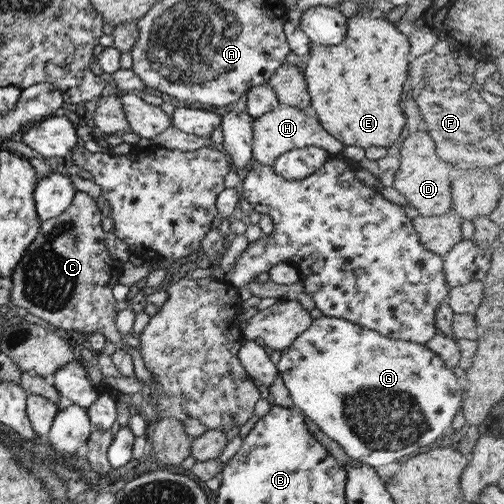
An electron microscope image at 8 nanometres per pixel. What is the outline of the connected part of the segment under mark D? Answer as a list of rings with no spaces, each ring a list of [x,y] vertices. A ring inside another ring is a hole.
[[[423,128],[402,140],[399,167],[391,186],[402,194],[421,216],[442,215],[451,210],[452,205],[450,181],[454,175],[454,169],[438,158],[433,141],[429,132]]]

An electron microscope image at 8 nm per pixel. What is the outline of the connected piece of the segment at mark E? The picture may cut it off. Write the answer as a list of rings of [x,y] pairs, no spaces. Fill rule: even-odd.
[[[365,9],[346,19],[346,35],[339,44],[310,43],[302,76],[310,109],[323,130],[344,147],[355,146],[369,152],[372,146],[373,150],[384,151],[393,145],[406,121],[399,101],[408,76],[407,52],[407,36],[383,17],[371,18]]]

